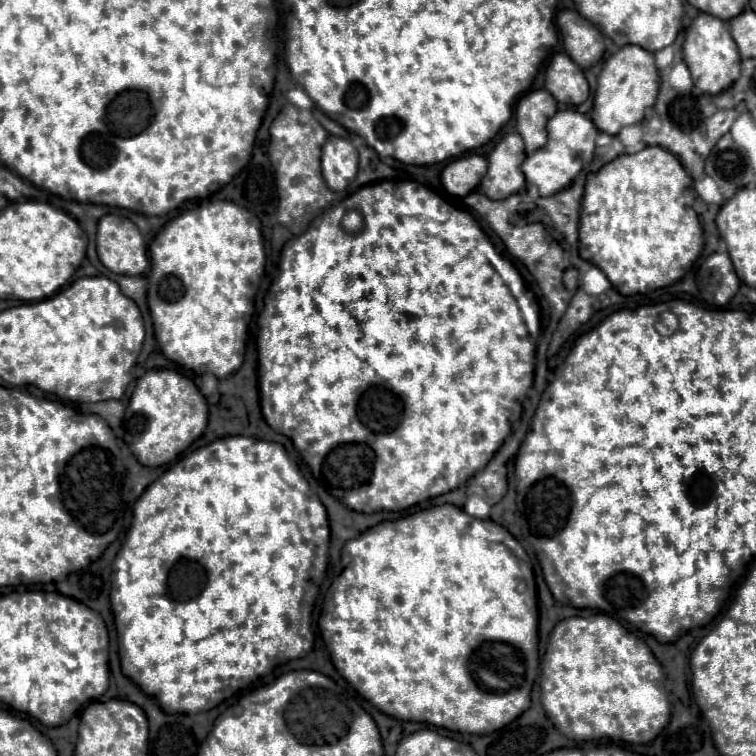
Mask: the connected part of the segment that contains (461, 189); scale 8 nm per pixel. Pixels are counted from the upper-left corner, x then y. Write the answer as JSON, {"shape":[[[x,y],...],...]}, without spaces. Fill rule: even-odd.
{"shape":[[[478,154],[460,156],[448,162],[446,168],[442,170],[440,174],[442,184],[450,194],[464,198],[480,184],[480,178],[484,176],[484,166],[486,166],[486,158]]]}

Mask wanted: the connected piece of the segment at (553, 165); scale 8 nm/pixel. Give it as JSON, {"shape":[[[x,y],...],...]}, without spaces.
{"shape":[[[562,110],[548,120],[548,142],[534,154],[528,154],[524,160],[524,176],[526,182],[538,188],[540,196],[552,196],[566,188],[574,176],[584,168],[586,162],[592,160],[596,148],[598,130],[592,126],[592,120],[576,110]]]}

